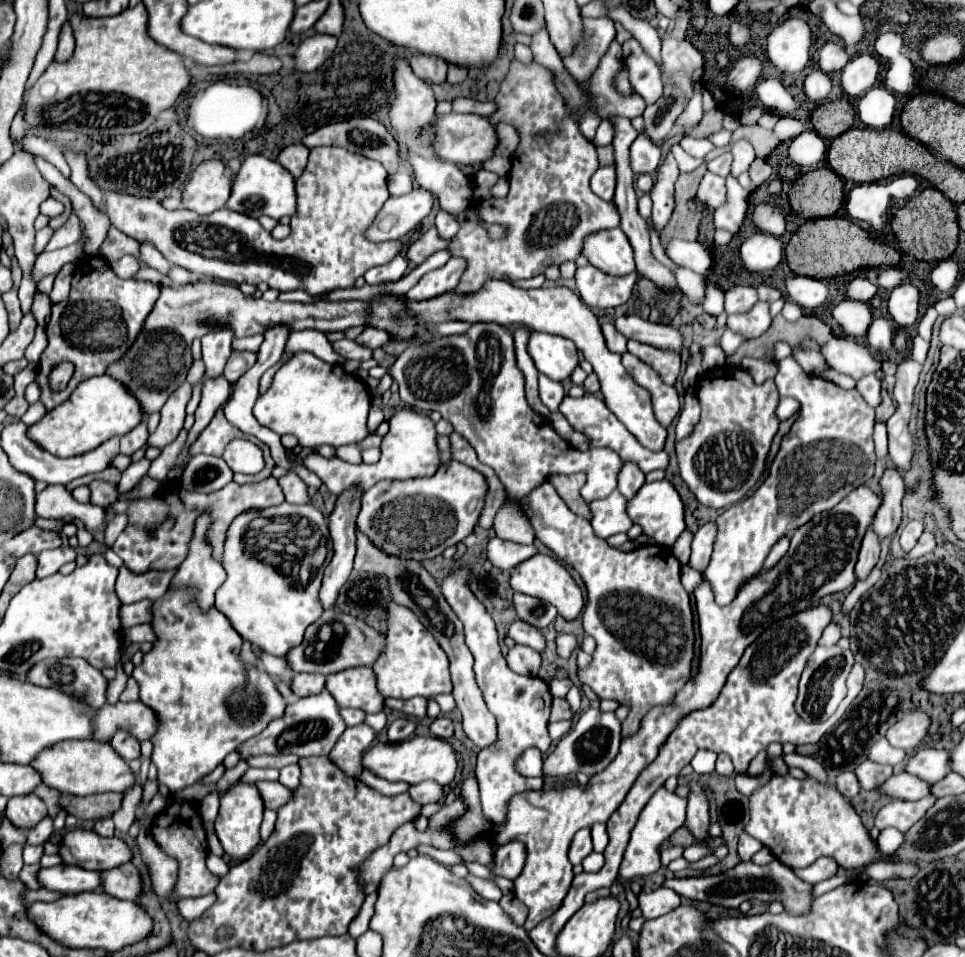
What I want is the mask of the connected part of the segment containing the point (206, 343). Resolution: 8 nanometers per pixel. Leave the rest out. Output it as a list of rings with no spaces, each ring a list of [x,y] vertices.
[[[228,327],[218,329],[216,333],[208,333],[202,337],[202,357],[206,363],[206,377],[218,377],[230,357],[230,343],[234,339],[234,331]]]

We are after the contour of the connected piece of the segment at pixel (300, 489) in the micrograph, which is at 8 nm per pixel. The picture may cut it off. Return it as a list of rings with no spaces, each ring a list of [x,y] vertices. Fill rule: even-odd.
[[[290,471],[286,473],[284,477],[278,479],[282,491],[284,491],[284,497],[288,503],[308,503],[308,495],[306,495],[306,485],[302,483],[302,479]]]

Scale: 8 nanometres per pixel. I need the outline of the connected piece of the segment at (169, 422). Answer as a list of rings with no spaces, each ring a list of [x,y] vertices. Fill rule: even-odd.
[[[184,381],[166,401],[166,405],[160,409],[160,425],[158,429],[154,431],[154,435],[150,435],[148,439],[148,445],[150,447],[158,447],[158,449],[164,449],[166,445],[170,445],[182,425],[184,425],[184,417],[186,417],[186,403],[190,401],[190,395],[192,395],[192,385],[188,381]]]

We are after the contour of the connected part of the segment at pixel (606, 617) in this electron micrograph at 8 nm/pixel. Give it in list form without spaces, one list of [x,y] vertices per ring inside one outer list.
[[[544,481],[520,503],[522,513],[530,519],[536,537],[552,549],[564,563],[572,565],[588,589],[588,603],[582,613],[586,635],[596,639],[596,651],[586,671],[580,671],[580,681],[590,685],[600,699],[616,699],[620,705],[630,707],[628,717],[622,721],[622,737],[630,737],[638,731],[644,715],[662,705],[670,705],[676,693],[692,679],[694,663],[694,615],[690,607],[690,595],[680,583],[680,561],[668,547],[638,547],[632,551],[620,551],[608,547],[606,541],[594,537],[588,519],[572,513],[568,505],[558,497],[556,489]]]

